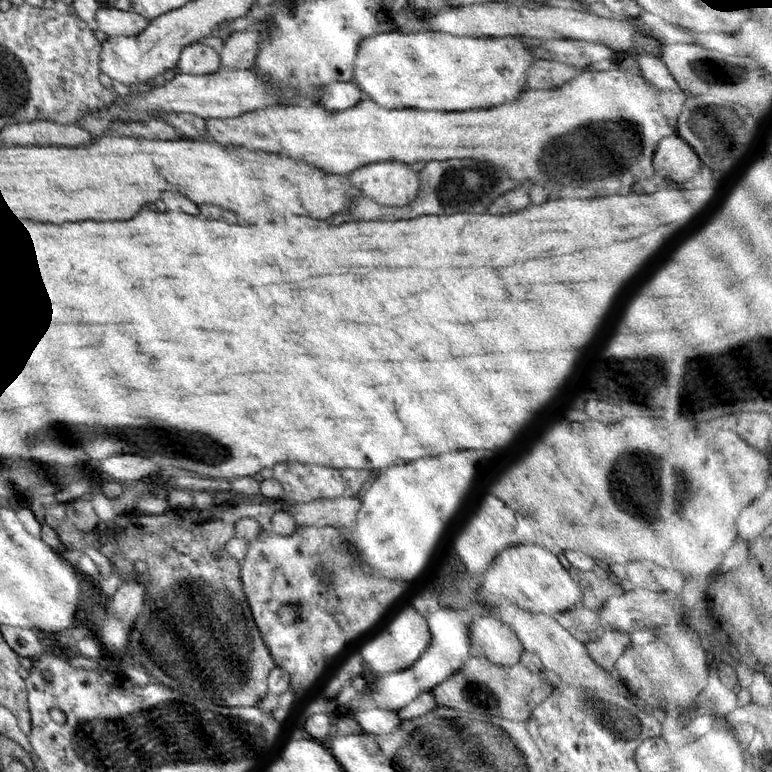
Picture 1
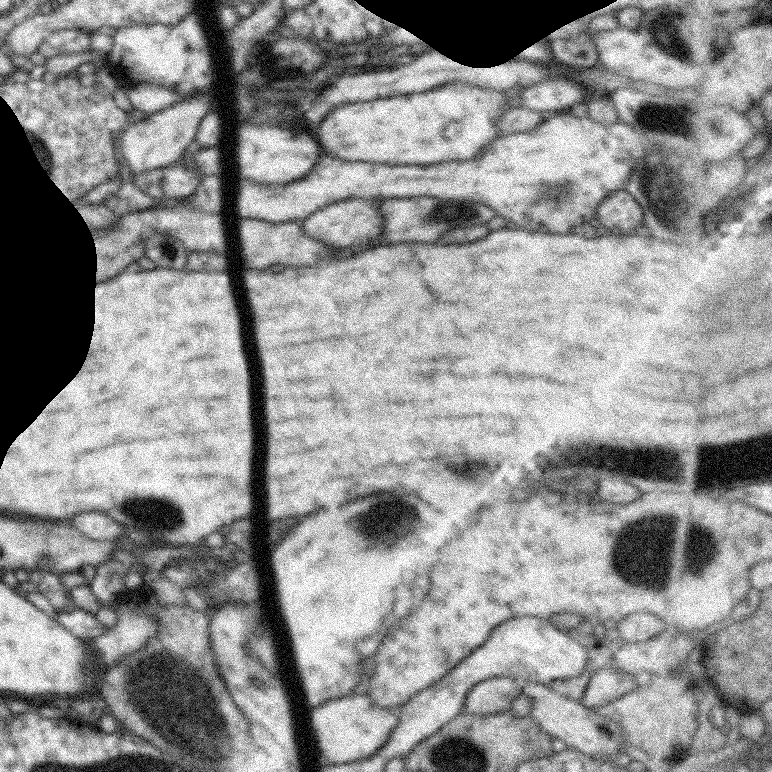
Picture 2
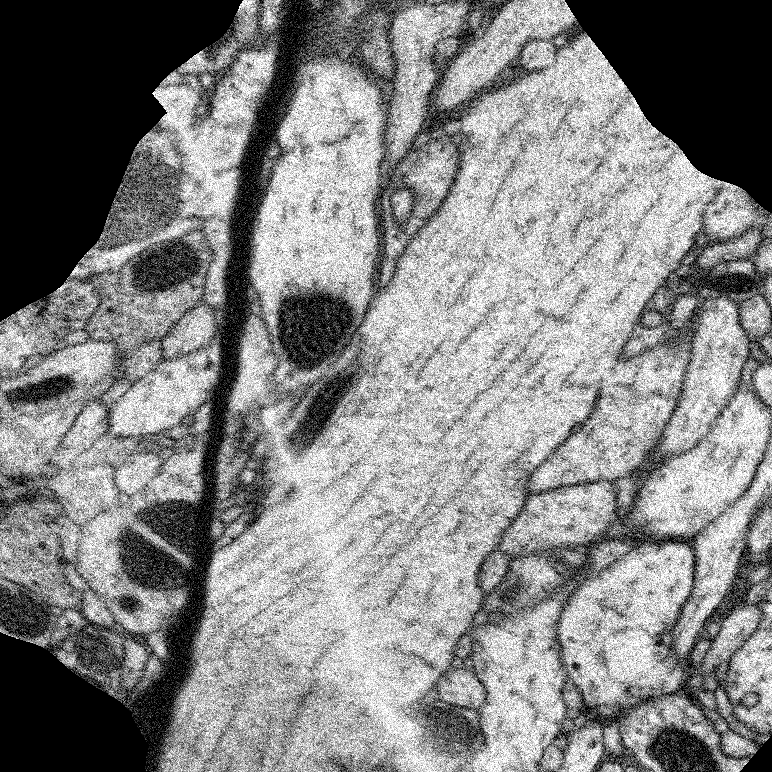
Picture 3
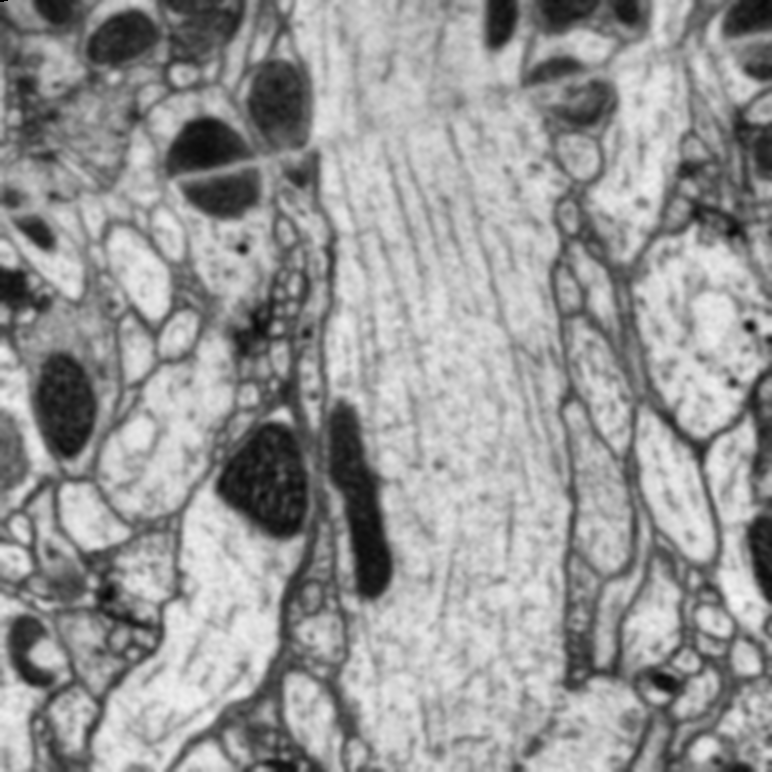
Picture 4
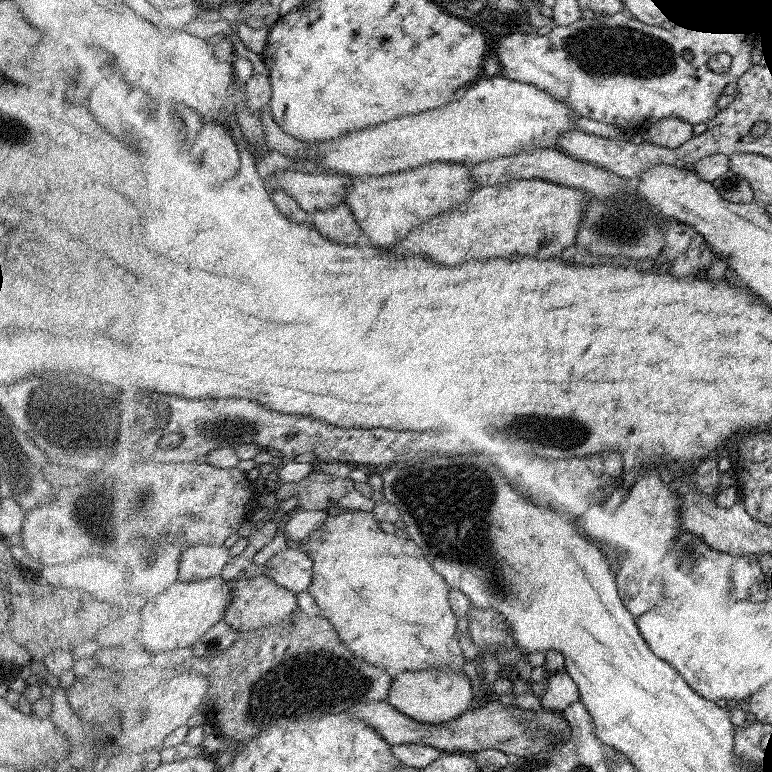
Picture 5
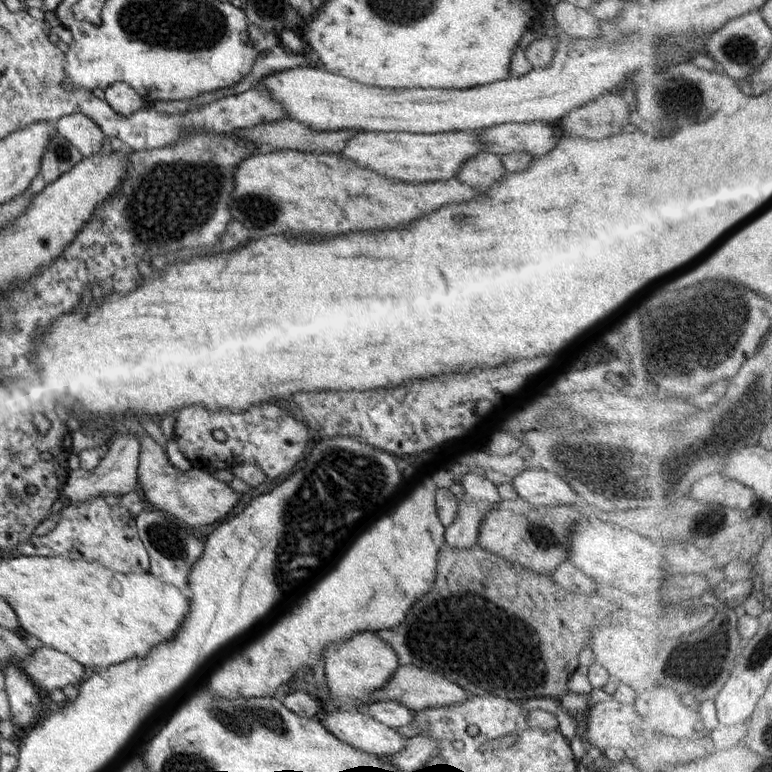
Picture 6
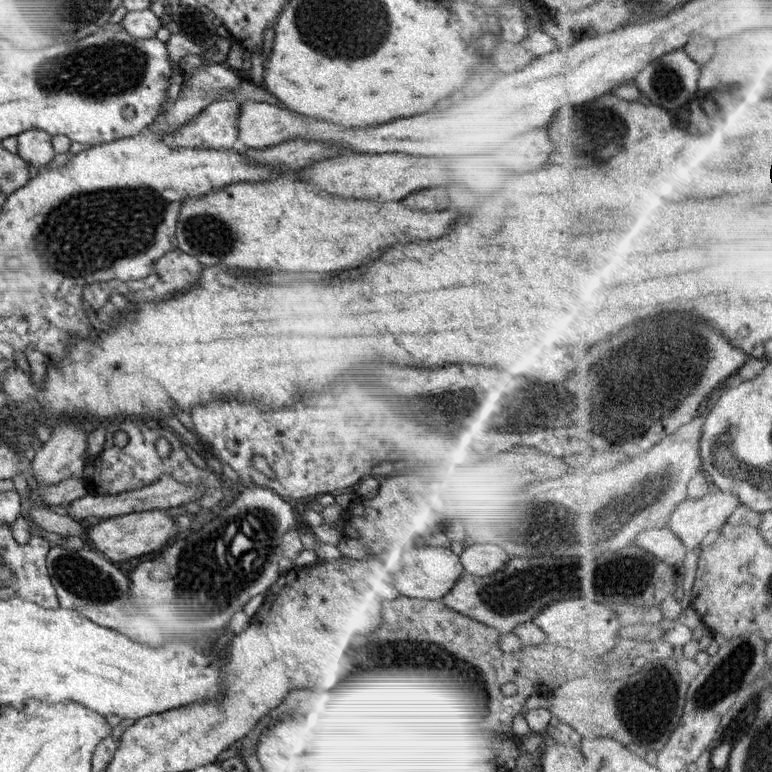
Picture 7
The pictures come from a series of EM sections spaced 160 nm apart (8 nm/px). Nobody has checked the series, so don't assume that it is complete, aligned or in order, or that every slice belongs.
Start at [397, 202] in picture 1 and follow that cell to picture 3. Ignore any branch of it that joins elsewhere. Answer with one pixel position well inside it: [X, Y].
[573, 515]

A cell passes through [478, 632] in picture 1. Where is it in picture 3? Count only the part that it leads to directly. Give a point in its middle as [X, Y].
[195, 327]

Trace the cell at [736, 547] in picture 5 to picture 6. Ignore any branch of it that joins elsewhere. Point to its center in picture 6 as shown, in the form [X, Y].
[117, 473]

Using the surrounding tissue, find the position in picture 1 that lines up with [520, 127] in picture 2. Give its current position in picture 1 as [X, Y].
[571, 79]

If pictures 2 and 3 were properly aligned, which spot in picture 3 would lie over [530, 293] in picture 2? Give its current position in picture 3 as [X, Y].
[408, 576]

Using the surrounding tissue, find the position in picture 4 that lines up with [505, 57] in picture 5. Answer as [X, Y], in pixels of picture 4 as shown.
[719, 453]

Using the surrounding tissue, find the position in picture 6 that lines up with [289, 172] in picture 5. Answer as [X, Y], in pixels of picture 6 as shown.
[502, 118]

